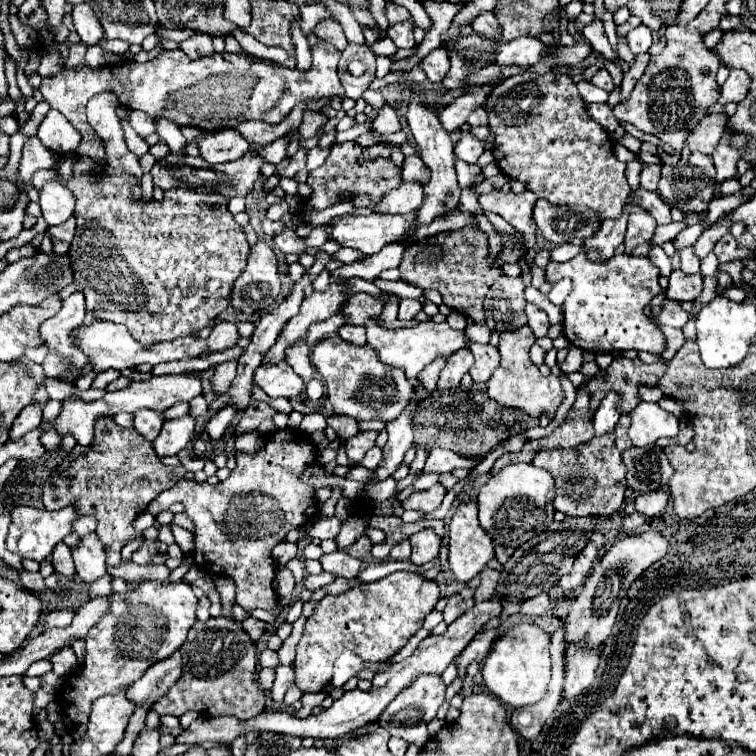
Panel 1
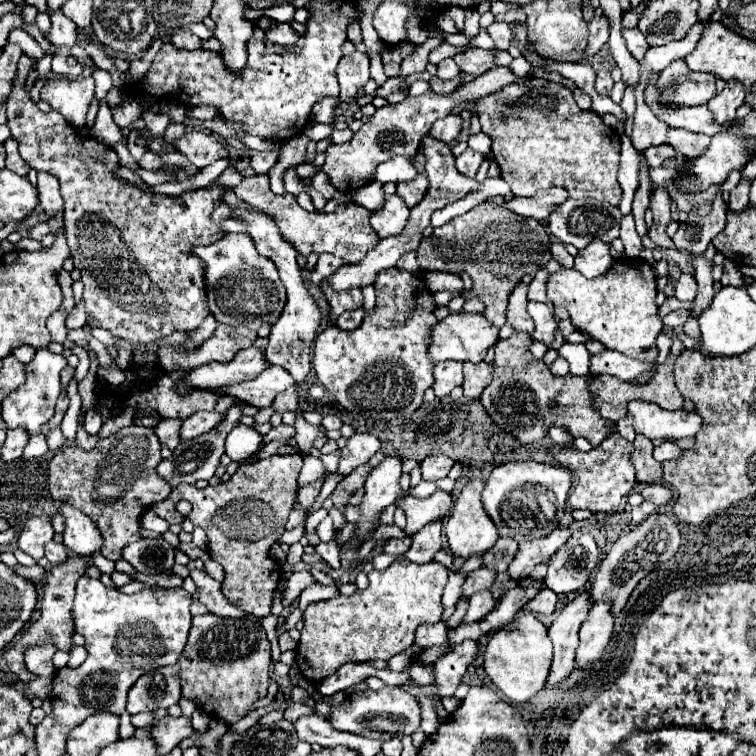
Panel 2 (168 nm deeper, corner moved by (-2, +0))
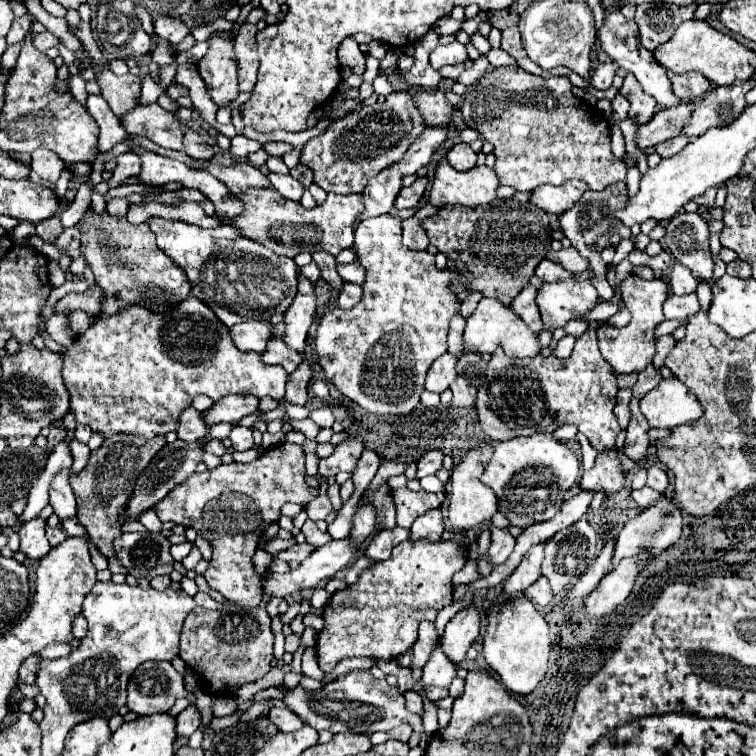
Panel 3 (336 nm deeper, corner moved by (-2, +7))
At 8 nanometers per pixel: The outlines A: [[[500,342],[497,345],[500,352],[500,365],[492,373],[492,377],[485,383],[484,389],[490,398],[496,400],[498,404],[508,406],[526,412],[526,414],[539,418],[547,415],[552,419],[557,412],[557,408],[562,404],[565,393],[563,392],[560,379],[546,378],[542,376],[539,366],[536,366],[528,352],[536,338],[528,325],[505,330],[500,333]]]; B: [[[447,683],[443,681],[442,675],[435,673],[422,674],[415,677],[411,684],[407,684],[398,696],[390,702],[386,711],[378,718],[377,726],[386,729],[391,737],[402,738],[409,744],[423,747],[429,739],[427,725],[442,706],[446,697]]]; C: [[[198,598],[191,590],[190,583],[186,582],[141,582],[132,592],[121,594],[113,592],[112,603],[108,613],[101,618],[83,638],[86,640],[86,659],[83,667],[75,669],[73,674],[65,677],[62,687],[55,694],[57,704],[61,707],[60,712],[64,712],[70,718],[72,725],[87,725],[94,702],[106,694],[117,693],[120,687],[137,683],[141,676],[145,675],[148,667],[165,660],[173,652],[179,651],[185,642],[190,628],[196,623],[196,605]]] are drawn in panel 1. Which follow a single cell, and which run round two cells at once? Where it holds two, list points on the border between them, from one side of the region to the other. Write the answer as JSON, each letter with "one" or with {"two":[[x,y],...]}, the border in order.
{"A":"one","B":"one","C":"one"}

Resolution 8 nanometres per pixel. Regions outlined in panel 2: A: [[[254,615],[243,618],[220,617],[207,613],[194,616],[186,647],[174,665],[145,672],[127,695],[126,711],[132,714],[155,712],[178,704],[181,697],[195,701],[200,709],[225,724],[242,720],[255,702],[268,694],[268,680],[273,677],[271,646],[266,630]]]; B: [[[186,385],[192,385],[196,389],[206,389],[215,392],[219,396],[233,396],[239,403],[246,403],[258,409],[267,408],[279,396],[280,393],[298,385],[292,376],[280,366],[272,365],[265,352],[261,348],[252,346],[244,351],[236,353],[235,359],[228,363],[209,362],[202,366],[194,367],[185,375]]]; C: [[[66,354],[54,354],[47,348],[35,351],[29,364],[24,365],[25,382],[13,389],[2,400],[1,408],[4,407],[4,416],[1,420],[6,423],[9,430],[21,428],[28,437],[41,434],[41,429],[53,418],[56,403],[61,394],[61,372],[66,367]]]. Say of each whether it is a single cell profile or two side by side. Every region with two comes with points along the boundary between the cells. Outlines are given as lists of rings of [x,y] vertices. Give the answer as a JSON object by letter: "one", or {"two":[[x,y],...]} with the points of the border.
{"A":{"two":[[177,663],[179,666],[182,696]]},"B":{"two":[[272,366],[264,369],[251,379],[204,388]]},"C":"one"}

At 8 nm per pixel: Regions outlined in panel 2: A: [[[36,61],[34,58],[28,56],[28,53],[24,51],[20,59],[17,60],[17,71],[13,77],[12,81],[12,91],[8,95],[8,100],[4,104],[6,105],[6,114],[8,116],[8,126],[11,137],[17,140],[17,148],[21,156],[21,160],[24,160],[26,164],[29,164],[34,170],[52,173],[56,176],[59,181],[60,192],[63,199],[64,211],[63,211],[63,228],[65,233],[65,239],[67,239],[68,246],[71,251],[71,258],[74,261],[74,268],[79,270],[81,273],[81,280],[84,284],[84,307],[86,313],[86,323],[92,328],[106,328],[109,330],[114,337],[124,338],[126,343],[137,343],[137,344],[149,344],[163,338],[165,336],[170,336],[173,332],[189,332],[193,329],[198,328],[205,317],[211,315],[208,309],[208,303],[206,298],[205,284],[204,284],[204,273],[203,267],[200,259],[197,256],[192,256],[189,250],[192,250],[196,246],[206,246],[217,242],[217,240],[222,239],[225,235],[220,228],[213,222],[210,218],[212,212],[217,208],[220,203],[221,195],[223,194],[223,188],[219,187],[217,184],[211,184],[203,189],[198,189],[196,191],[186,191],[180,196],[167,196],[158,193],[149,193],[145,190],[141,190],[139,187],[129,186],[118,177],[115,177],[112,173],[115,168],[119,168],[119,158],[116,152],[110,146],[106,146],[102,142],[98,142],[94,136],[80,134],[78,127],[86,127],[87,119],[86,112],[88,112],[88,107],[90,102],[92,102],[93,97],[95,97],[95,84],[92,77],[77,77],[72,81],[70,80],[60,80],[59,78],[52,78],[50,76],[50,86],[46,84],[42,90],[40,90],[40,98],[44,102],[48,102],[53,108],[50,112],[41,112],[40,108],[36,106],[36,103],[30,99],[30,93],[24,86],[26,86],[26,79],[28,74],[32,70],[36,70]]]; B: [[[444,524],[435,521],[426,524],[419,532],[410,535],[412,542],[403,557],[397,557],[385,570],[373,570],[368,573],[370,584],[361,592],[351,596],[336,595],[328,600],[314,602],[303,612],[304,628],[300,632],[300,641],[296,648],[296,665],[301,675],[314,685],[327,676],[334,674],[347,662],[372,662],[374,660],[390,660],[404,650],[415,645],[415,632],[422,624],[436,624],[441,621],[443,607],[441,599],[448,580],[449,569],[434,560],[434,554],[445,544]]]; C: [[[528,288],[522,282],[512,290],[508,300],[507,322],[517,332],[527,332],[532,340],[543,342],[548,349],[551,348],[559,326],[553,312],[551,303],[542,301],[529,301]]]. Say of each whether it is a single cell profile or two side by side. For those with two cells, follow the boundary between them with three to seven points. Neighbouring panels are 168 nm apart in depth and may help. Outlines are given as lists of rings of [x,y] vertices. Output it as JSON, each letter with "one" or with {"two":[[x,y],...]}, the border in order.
{"A":{"two":[[53,109],[58,111],[76,128]]},"B":{"two":[[403,557],[405,556],[417,563],[424,563],[433,559]]},"C":{"two":[[529,301],[526,304],[526,310],[534,324],[531,334]]}}

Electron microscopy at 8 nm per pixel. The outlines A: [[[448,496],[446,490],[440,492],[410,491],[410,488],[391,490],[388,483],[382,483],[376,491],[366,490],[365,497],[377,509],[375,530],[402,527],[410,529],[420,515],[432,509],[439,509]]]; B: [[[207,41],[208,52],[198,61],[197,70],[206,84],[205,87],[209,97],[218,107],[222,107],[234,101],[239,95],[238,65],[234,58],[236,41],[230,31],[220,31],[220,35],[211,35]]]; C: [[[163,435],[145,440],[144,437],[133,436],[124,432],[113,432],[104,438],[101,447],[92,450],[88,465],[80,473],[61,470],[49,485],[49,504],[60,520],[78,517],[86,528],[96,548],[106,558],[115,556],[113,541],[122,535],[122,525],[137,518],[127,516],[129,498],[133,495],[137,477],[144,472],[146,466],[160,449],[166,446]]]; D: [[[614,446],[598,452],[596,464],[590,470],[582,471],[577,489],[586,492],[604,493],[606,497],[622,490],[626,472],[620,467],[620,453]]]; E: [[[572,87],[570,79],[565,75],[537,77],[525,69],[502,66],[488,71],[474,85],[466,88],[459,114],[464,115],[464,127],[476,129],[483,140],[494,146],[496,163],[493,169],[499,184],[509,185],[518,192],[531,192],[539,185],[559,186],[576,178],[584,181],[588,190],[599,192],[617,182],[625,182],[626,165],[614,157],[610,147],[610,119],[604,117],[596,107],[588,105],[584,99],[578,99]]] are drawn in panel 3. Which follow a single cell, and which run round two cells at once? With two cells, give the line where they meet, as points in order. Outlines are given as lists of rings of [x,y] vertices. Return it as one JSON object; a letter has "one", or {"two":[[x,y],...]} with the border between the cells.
{"A":{"two":[[391,490],[390,495],[395,506],[397,525]]},"B":"one","C":{"two":[[70,471],[68,482],[76,501],[77,516]]},"D":"one","E":"one"}

